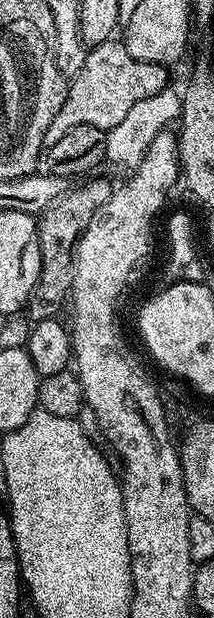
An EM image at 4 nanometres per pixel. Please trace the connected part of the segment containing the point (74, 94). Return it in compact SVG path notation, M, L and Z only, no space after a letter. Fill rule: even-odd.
M109 41L99 43L98 46L89 50L86 57L86 65L82 65L82 73L71 76L68 84L69 108L76 107L81 103L84 106L82 121L86 125L94 125L99 131L107 132L142 97L154 97L154 93L165 90L168 83L169 68L162 63L147 63L130 57L123 42Z

